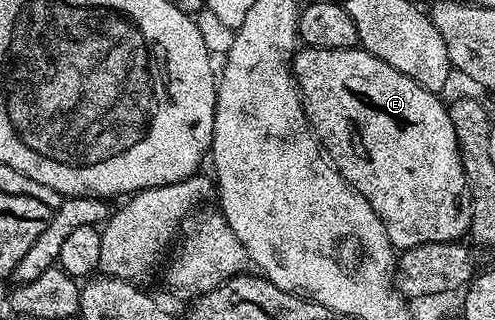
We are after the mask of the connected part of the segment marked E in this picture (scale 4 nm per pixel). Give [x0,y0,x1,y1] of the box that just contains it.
[292,46,469,251]

